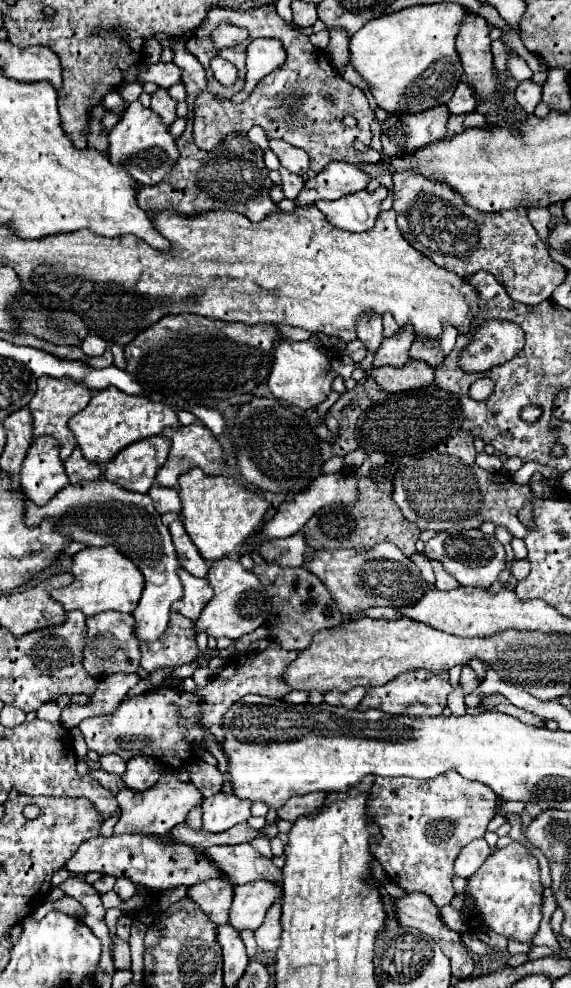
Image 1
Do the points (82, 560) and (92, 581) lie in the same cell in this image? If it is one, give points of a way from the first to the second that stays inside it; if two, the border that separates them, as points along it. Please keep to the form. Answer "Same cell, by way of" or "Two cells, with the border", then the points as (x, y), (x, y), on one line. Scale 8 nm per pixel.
Same cell, by way of (95, 575)

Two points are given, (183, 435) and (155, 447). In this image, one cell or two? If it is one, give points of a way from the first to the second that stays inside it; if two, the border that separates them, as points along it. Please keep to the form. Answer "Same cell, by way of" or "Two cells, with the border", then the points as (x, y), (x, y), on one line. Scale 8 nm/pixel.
Two cells, with the border (155, 483), (157, 471), (160, 471), (160, 468), (166, 463), (170, 446), (172, 445), (172, 441), (169, 441), (169, 438), (166, 438), (163, 433)

